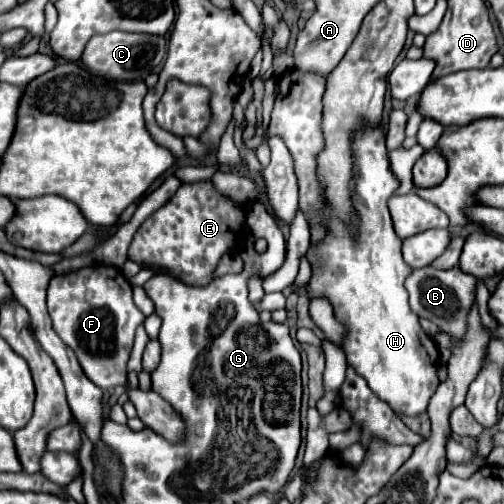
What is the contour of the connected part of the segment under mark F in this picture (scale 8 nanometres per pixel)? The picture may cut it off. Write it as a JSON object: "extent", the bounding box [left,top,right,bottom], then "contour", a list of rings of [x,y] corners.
{"extent":[46,265,146,389],"contour":[[[90,265],[52,277],[46,293],[48,313],[58,337],[78,355],[86,377],[100,389],[128,385],[126,363],[136,327],[146,319],[132,301],[132,285],[124,273],[108,265]]]}

